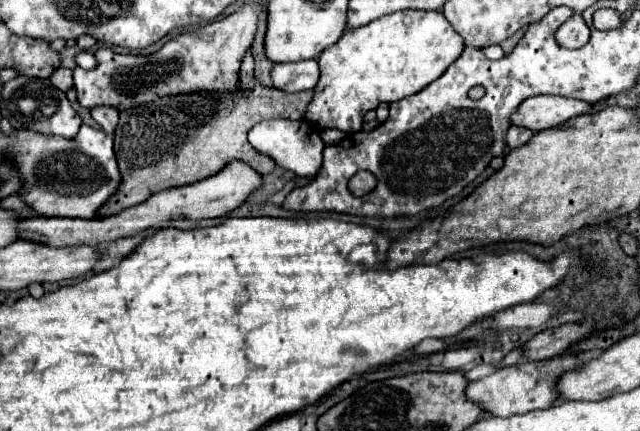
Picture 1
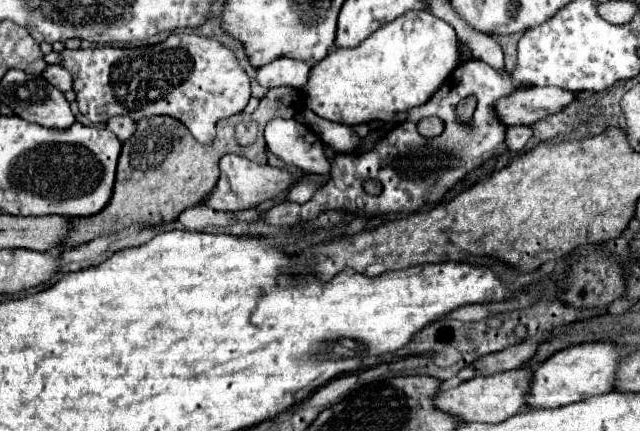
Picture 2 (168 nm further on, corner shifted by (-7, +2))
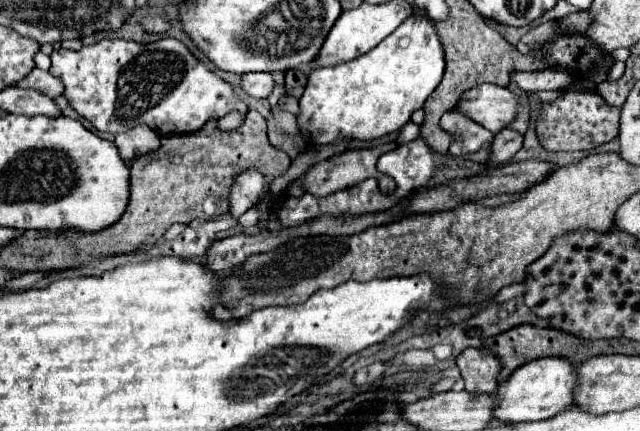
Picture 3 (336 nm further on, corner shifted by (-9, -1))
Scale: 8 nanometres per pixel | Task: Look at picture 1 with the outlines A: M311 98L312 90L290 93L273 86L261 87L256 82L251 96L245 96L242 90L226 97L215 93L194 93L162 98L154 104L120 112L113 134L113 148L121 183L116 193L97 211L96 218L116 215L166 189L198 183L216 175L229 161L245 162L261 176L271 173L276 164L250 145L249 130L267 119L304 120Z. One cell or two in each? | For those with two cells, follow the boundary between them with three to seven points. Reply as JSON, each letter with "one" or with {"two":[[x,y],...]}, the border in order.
{"A":"one"}

